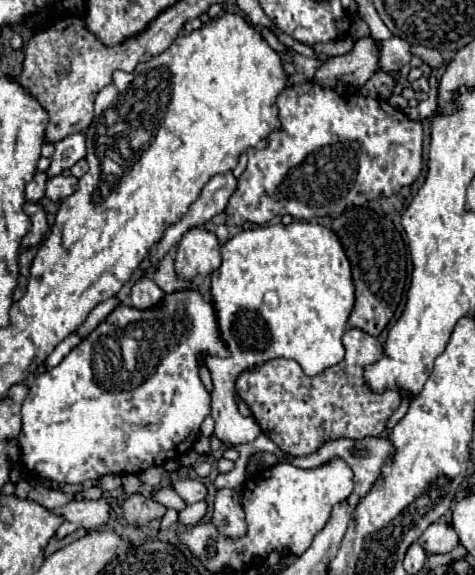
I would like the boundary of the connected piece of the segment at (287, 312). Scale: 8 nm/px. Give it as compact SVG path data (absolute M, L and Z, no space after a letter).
M294 220L292 224L284 226L284 224L266 224L266 226L260 226L260 228L252 228L252 230L240 230L236 236L232 236L224 246L222 246L222 264L220 268L216 270L216 274L212 274L212 298L214 298L214 306L216 306L216 312L218 312L218 324L220 324L220 334L224 338L224 342L228 344L232 356L230 358L214 358L214 356L208 356L206 358L206 366L212 374L212 382L214 382L214 390L212 390L212 418L216 422L216 428L214 428L214 436L226 444L226 446L238 446L238 444L248 444L252 440L256 440L256 436L262 432L258 422L256 420L248 420L244 418L240 412L238 412L238 404L234 400L234 382L236 378L250 366L258 364L258 362L268 362L268 360L274 360L274 358L292 358L296 360L302 370L306 372L306 376L314 376L318 372L322 372L324 368L328 366L334 366L338 364L342 358L344 358L344 346L342 346L342 334L344 330L348 328L348 316L352 312L352 306L354 306L354 282L352 282L352 268L350 268L350 262L346 258L346 252L338 240L338 236L326 228L326 226L320 226L320 224L312 224L312 222L302 222L302 220Z

